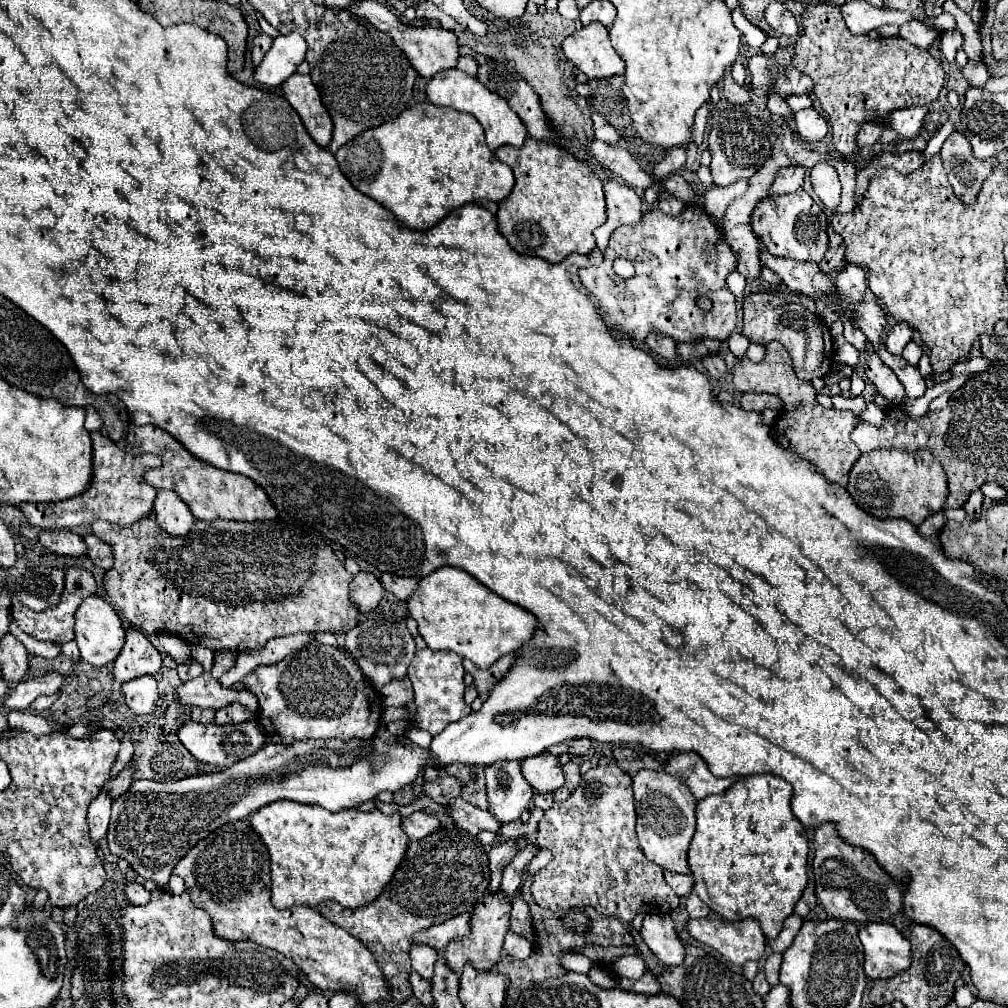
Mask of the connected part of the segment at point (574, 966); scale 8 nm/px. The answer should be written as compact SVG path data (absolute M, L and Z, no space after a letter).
M581 953L563 955L563 963L567 963L567 969L579 971L579 973L589 973L595 965L591 959L587 959L587 955L581 955Z

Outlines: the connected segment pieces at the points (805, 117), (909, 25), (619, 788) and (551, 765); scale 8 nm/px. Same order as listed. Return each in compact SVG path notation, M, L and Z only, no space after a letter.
M801 109L795 113L795 123L797 123L797 133L799 137L805 141L805 143L817 143L821 141L829 127L827 127L827 121L813 109Z
M913 19L913 21L907 21L901 25L899 29L899 35L907 41L911 41L913 45L921 47L921 49L927 49L935 39L937 39L937 31L935 29L929 29L927 25L923 25L921 21Z
M617 765L589 769L583 773L583 783L579 783L567 801L553 803L553 807L545 811L537 829L537 847L553 853L553 861L541 869L531 883L535 901L545 909L557 911L591 905L607 917L619 917L623 923L631 923L637 913L669 913L679 905L679 897L663 879L663 869L657 863L651 863L637 843L631 777Z
M549 751L523 759L521 771L523 771L523 777L531 783L531 787L537 789L539 793L555 791L555 789L563 787L563 783L565 783L559 757Z

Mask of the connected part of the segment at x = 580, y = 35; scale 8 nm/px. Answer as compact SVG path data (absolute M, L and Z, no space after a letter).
M591 23L563 41L563 53L589 79L613 77L625 71L623 59L611 47L609 33L601 23Z

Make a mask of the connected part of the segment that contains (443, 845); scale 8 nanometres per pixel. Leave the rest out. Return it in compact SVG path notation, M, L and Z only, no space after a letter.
M447 823L439 827L435 835L409 843L391 883L373 903L359 909L345 909L335 901L325 901L319 905L319 911L333 925L357 937L373 953L391 987L391 1001L403 1003L413 995L411 983L407 983L411 973L409 949L413 945L413 935L419 929L439 925L459 913L471 913L479 899L483 899L487 885L489 857L481 841L467 835L467 831L455 831L455 827Z

